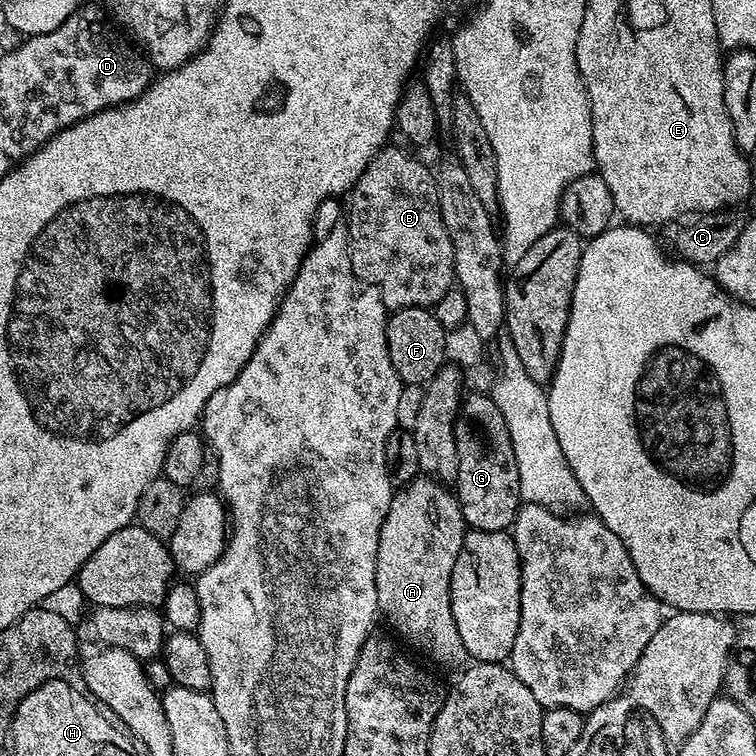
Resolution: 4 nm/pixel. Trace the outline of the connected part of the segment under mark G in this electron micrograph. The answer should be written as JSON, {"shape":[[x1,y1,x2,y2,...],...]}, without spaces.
{"shape":[[476,392,465,395,460,406,460,415,456,417,456,445,458,446,458,474,454,481,454,495,460,502,460,509,464,515,465,525,469,529,477,532,508,532,513,522,516,520,516,514,522,507,520,499,520,483,518,482,518,462,514,458,514,446,510,442,510,430,506,430,506,418,502,418,502,410,498,410,496,403,492,401,491,395]]}

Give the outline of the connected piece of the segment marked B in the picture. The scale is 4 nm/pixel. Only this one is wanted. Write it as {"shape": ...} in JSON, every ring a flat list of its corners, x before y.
{"shape":[[393,146,381,148,380,153,369,162,358,182,346,196,346,219,348,222,348,253,352,269,358,279,365,280,368,284,373,284,382,294,382,302,385,308,395,310,398,308,432,308,446,294,448,288,453,287,456,271,454,270,454,246,450,246,450,234,446,234,446,226,442,222,442,214,438,206,438,194,436,193,436,178,433,169,427,168,420,160,415,160,411,156,411,151]]}

